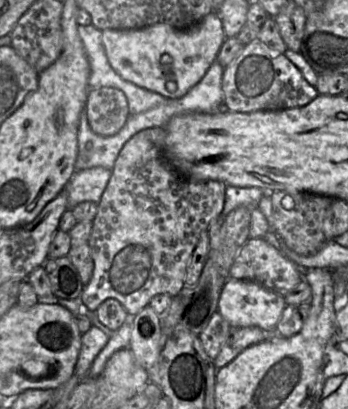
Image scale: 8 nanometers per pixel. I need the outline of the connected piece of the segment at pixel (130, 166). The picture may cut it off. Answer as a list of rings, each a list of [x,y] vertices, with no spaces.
[[[151,127],[142,130],[126,142],[115,161],[109,183],[97,205],[97,213],[93,220],[92,231],[88,242],[91,257],[94,261],[94,271],[90,282],[84,286],[81,298],[90,311],[95,312],[102,302],[106,299],[113,298],[122,304],[128,314],[136,316],[158,294],[168,294],[172,298],[175,297],[185,286],[187,266],[200,240],[201,233],[204,230],[208,230],[211,222],[223,212],[226,184],[218,180],[195,181],[182,176],[164,155],[165,137],[166,131],[164,127]]]

